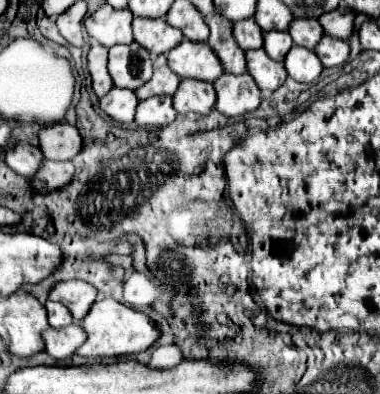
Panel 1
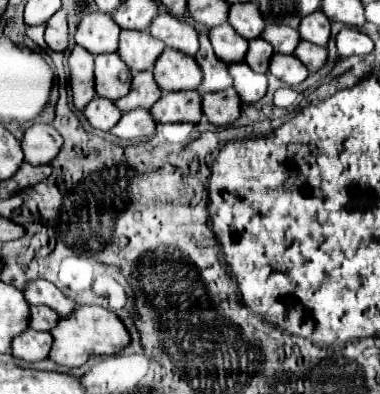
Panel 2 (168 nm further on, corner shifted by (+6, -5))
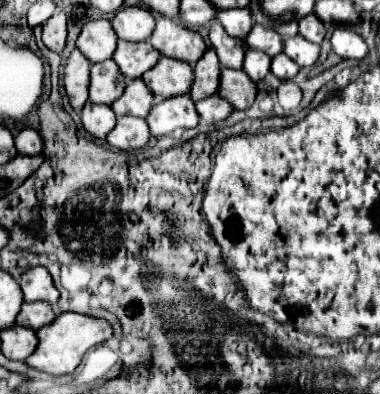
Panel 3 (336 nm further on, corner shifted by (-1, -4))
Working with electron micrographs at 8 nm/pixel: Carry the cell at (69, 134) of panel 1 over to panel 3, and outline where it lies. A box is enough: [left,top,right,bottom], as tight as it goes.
[16,129,44,155]

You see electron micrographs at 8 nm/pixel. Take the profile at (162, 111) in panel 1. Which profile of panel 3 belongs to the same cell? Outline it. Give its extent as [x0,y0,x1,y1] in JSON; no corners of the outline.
[106,115,150,149]

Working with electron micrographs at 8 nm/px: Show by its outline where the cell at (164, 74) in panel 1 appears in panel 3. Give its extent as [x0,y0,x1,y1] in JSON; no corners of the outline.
[112,77,154,117]

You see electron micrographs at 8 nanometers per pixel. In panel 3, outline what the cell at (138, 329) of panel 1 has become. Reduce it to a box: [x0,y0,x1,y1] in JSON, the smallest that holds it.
[26,313,112,375]

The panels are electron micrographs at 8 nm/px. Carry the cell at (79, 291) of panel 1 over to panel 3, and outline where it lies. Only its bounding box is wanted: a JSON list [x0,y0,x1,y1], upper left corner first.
[20,267,60,305]

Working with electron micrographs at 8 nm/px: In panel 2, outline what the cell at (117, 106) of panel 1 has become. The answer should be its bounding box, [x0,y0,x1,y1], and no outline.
[83,96,121,132]

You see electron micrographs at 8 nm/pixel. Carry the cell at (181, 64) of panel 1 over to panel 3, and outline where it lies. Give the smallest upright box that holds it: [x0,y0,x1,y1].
[142,57,194,97]

